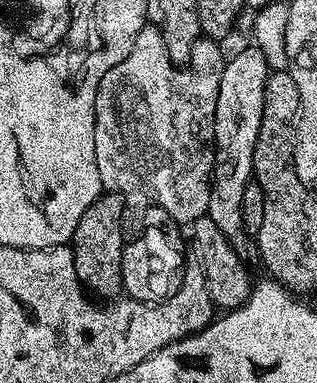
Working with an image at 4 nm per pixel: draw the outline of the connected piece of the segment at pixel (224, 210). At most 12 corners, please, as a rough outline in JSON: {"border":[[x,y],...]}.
{"border":[[248,44],[224,61],[207,216],[248,266],[242,195],[271,69]]}

